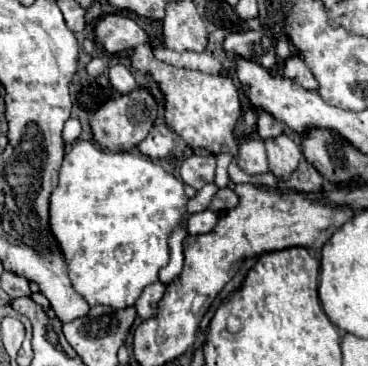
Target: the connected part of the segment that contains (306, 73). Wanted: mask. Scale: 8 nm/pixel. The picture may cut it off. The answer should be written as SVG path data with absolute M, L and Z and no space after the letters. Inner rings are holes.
M288 58L284 64L284 78L292 80L294 84L306 88L306 90L316 90L318 82L314 80L310 68L300 60L300 58Z

